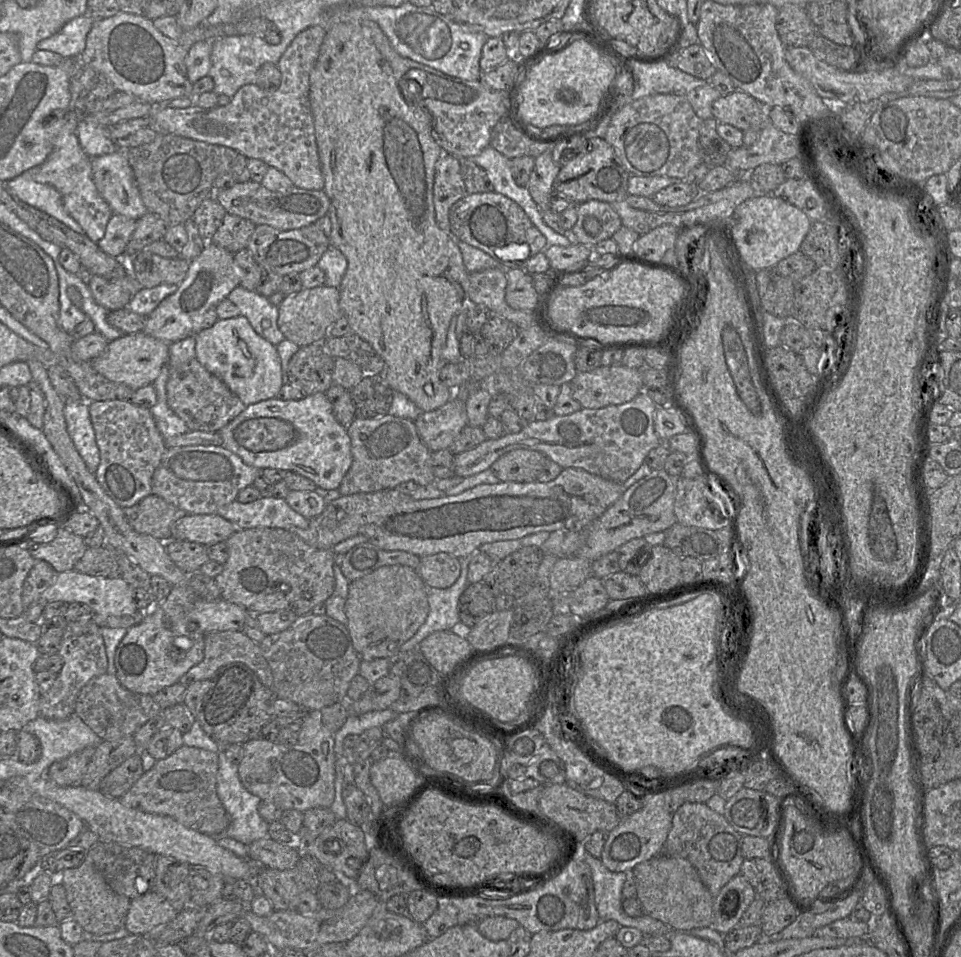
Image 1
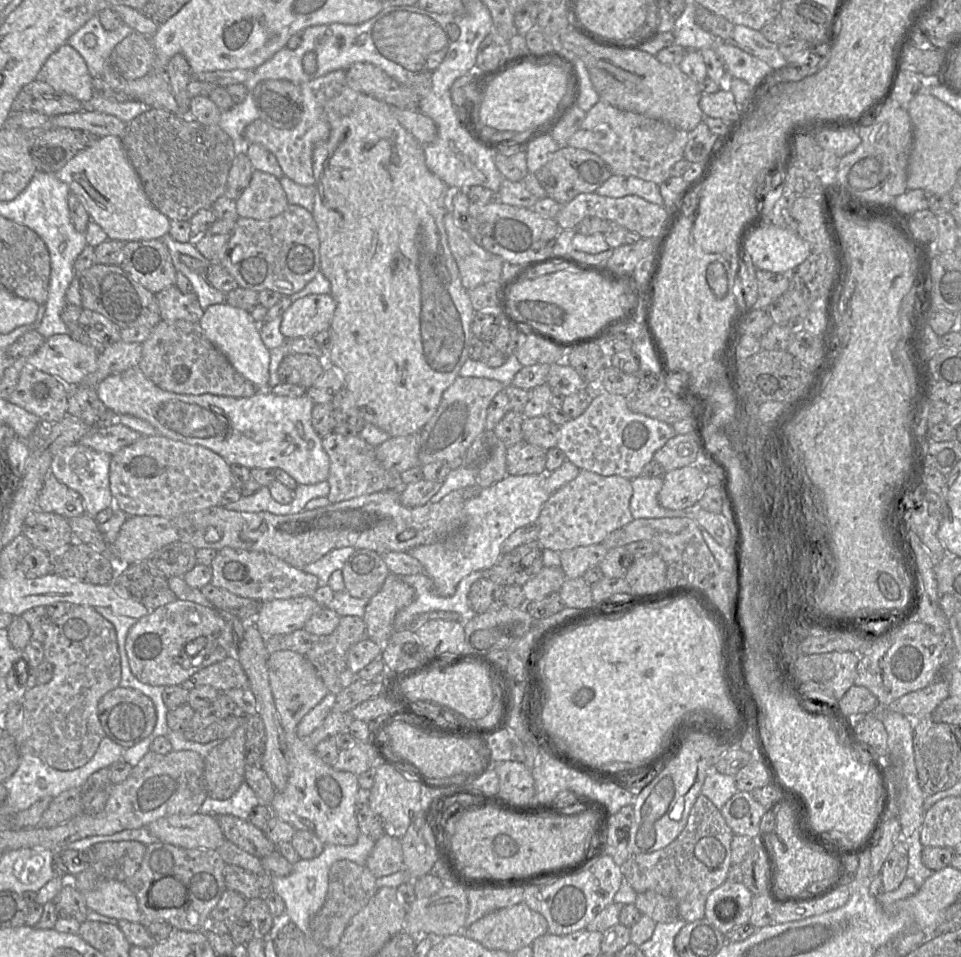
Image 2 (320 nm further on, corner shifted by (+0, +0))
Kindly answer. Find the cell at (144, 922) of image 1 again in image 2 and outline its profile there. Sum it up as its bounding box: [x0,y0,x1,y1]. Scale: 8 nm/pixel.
[82,879,144,925]

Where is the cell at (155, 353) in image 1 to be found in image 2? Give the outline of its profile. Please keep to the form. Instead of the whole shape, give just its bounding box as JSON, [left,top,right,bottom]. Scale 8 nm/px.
[24,334,99,387]

